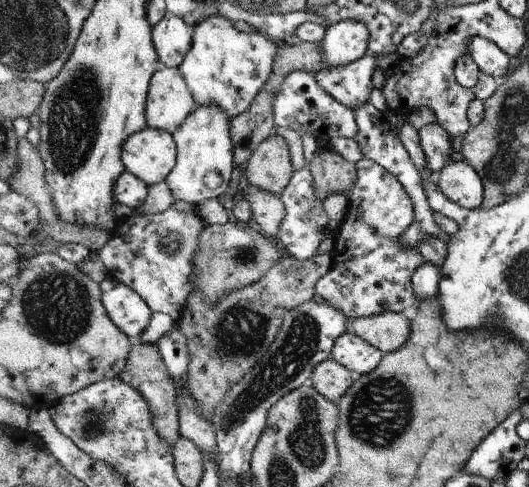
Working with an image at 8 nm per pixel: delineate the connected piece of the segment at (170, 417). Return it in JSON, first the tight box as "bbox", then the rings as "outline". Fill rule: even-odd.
{"bbox":[121,340,181,445],"outline":[[[139,340],[136,341],[130,353],[127,369],[122,373],[121,378],[143,392],[143,395],[147,398],[154,411],[156,430],[159,435],[170,444],[175,445],[176,441],[181,437],[180,423],[178,422],[177,391],[158,347],[151,344],[144,344]]]}

